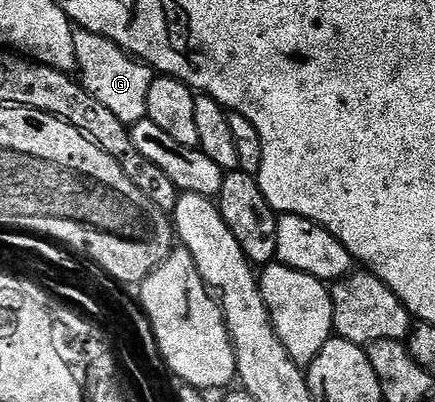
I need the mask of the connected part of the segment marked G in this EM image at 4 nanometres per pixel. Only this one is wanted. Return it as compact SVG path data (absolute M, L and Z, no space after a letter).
M75 28L75 45L77 46L78 79L83 88L97 98L107 109L117 114L121 122L128 126L147 119L149 106L149 86L153 86L157 75L155 69L150 68L142 60L135 59L131 53L117 46L107 36L93 34L93 30Z

